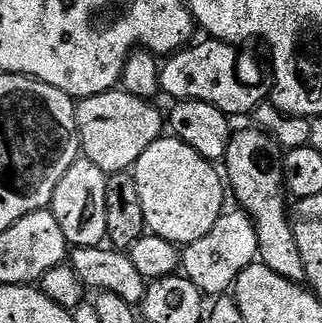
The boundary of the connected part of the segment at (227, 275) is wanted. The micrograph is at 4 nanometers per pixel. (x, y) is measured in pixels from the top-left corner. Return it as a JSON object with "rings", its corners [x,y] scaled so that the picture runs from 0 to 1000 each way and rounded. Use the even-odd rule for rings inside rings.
{"rings":[[[702,653],[671,690],[671,703],[658,703],[658,715],[634,728],[634,740],[609,740],[609,752],[562,774],[559,833],[630,913],[674,926],[711,910],[745,839],[758,839],[758,827],[786,820],[801,805],[801,731],[789,681],[748,653]]]}

